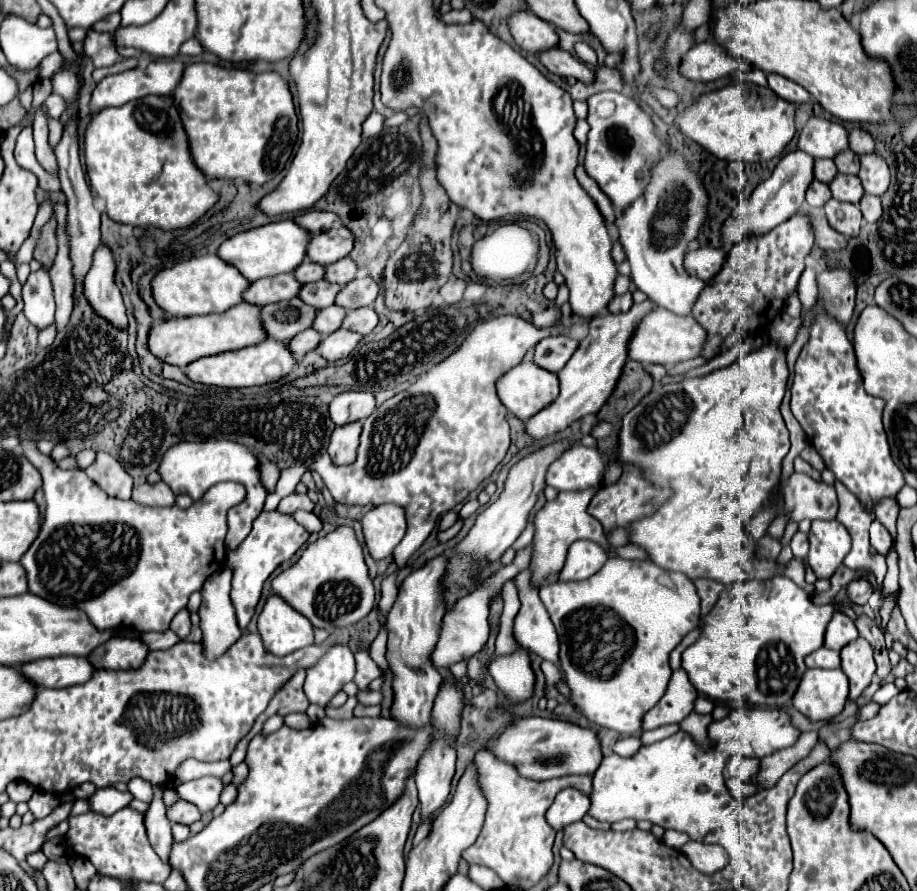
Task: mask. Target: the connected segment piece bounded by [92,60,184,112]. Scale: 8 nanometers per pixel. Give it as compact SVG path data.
M154 60L144 70L134 68L134 70L106 76L92 92L92 110L98 112L110 106L122 106L130 100L144 98L148 94L172 94L182 78L182 72L184 72L184 64L180 60Z

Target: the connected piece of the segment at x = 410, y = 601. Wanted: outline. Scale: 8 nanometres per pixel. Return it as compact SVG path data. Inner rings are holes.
M438 556L428 562L424 568L406 576L398 590L398 598L388 612L386 628L388 628L388 672L392 674L392 690L394 700L390 706L392 718L404 724L406 728L422 728L430 720L432 702L436 690L440 686L440 672L432 672L432 650L438 642L440 624L444 616L444 602L440 598L440 576L446 568L446 558Z

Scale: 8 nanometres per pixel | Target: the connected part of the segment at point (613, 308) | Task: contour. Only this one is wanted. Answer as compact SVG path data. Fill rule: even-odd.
M626 292L626 294L622 294L622 296L614 296L614 298L612 298L612 302L608 304L608 312L612 312L612 314L628 312L630 306L632 306L632 294Z

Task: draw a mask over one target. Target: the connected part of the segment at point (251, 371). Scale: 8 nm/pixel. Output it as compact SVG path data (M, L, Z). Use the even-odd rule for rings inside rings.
M268 338L260 344L240 348L236 352L224 352L224 354L218 354L218 356L200 358L200 360L188 364L184 368L184 374L192 382L200 382L200 384L208 384L208 386L242 388L242 386L262 386L262 384L276 382L282 376L286 376L294 368L294 364L296 364L296 360L292 358L288 346L284 342L276 342L276 340Z

